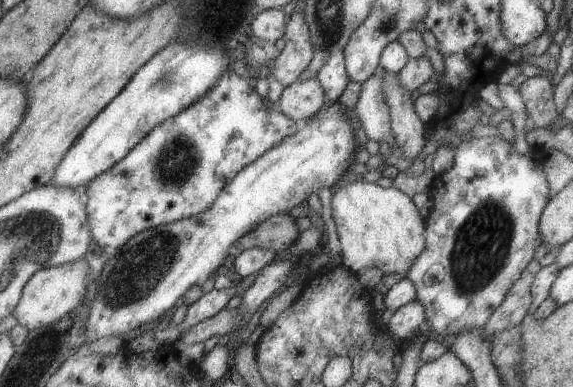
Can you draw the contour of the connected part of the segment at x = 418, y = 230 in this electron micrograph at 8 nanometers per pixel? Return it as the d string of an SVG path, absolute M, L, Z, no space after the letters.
M361 177L345 187L332 190L332 216L342 247L342 265L354 274L363 268L379 268L383 274L395 274L405 278L412 263L425 251L426 220L421 217L412 198L391 186L382 188L377 183L370 183Z

